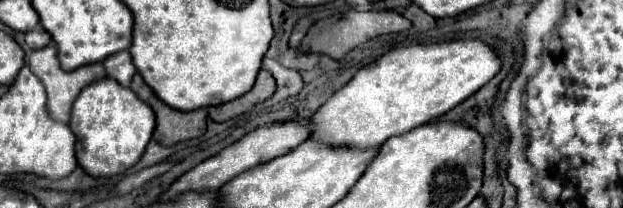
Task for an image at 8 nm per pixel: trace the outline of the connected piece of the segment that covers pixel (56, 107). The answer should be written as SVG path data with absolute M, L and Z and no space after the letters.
M47 45L47 47L43 47L43 49L33 51L33 53L29 55L27 65L29 65L29 69L33 71L33 75L39 77L39 81L45 85L49 117L55 119L55 121L61 121L61 123L67 123L67 121L69 121L71 107L73 107L73 101L77 99L79 91L81 91L83 87L87 87L89 83L95 83L97 79L103 79L103 77L105 77L105 69L103 69L101 63L85 65L85 67L79 67L77 71L63 71L61 65L59 65L57 53L55 53L55 45Z

